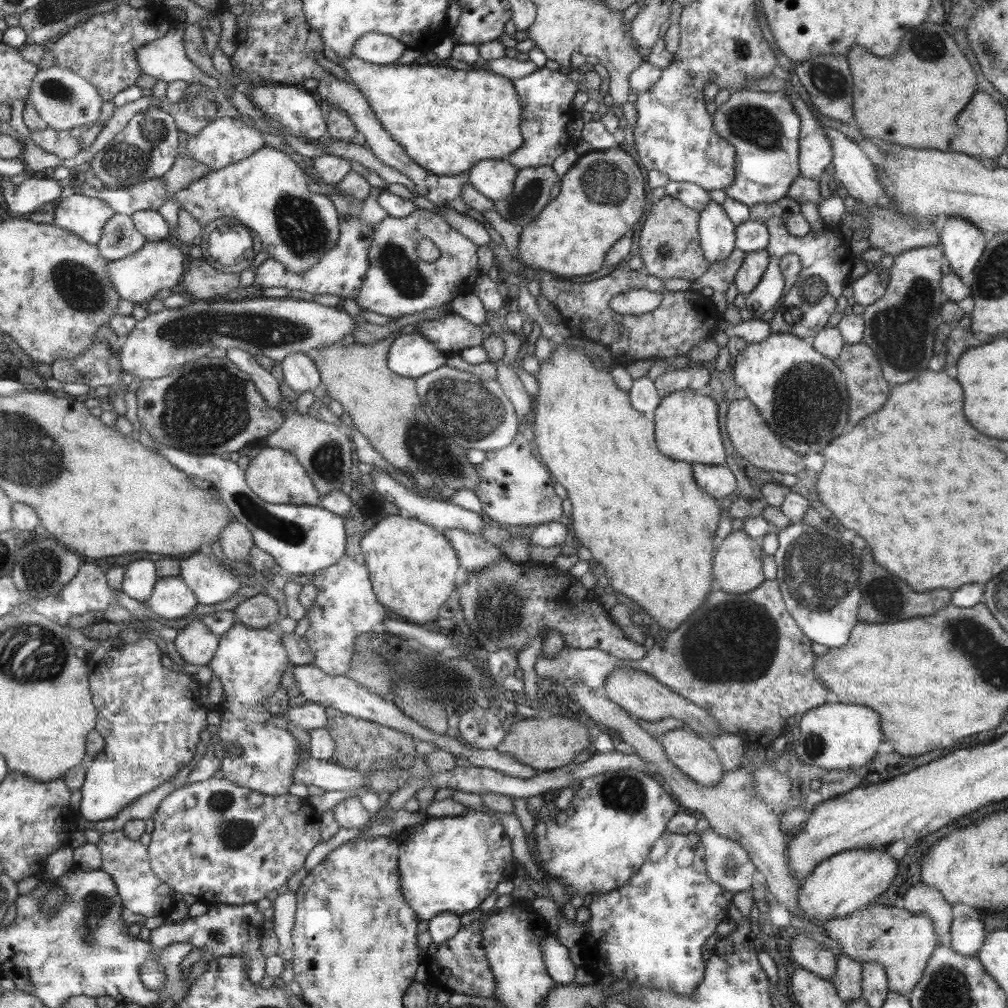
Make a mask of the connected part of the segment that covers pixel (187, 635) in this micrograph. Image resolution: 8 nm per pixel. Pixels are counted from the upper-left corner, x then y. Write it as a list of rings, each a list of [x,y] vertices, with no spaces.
[[[200,621],[187,623],[182,630],[172,638],[177,654],[183,662],[205,666],[209,658],[216,652],[217,636],[213,636]]]

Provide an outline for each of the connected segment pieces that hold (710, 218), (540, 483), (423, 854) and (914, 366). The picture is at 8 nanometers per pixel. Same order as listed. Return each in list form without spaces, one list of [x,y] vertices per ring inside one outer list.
[[[710,198],[698,212],[698,231],[701,247],[708,266],[722,261],[734,249],[734,223],[723,212],[722,206]]]
[[[518,431],[513,442],[505,448],[487,451],[485,459],[474,465],[479,482],[474,488],[475,496],[479,499],[481,510],[495,520],[497,524],[519,526],[521,532],[537,526],[542,522],[557,520],[561,514],[561,498],[553,492],[553,482],[541,462],[531,456],[531,446]]]
[[[467,809],[467,812],[463,816],[443,817],[434,821],[424,821],[415,826],[407,826],[401,832],[399,836],[394,838],[395,843],[399,842],[398,846],[398,869],[401,874],[401,886],[403,898],[409,903],[411,910],[414,914],[418,915],[419,921],[429,921],[431,918],[437,917],[441,913],[455,914],[455,916],[461,916],[471,910],[478,908],[486,897],[496,892],[498,884],[503,881],[517,881],[518,875],[513,874],[513,852],[511,852],[511,844],[509,844],[509,838],[505,836],[503,832],[503,826],[499,824],[499,820],[495,816],[488,816],[483,812],[477,810]]]
[[[929,245],[900,252],[893,256],[893,263],[886,270],[888,273],[888,285],[885,294],[878,301],[869,304],[860,316],[863,318],[864,333],[862,342],[871,347],[881,364],[883,377],[888,384],[903,384],[909,378],[928,370],[928,361],[933,356],[933,337],[938,324],[938,312],[947,301],[943,296],[939,285],[941,272],[939,272],[939,260],[941,250],[938,245]]]

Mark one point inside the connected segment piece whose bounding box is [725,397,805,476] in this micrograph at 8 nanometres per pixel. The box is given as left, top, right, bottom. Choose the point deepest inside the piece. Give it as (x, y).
(752, 438)

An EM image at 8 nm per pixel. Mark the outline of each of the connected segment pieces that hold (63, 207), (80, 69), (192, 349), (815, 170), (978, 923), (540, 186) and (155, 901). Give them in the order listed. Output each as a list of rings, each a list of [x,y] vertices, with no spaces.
[[[81,191],[61,199],[55,211],[57,226],[78,234],[94,245],[101,242],[105,225],[116,213],[108,202],[83,195]]]
[[[120,1],[111,5],[112,11],[78,24],[69,34],[50,47],[56,58],[55,65],[70,68],[98,88],[103,102],[111,102],[124,88],[133,86],[141,74],[137,63],[137,50],[148,42],[161,38],[174,28],[175,22],[167,14],[167,8],[149,1],[148,5],[133,8]]]
[[[259,297],[227,301],[197,299],[188,306],[149,313],[122,343],[121,364],[136,381],[173,375],[183,364],[207,357],[211,350],[240,348],[253,357],[267,356],[281,363],[287,355],[340,342],[345,335],[353,336],[355,323],[339,307],[321,306],[288,297]]]
[[[786,88],[785,95],[793,103],[794,110],[801,116],[801,130],[797,140],[799,175],[818,180],[833,156],[830,139],[822,133],[821,124],[811,115],[811,111],[799,98],[795,88]]]
[[[965,916],[953,919],[948,930],[946,943],[963,956],[977,954],[987,933],[983,929],[984,924],[982,921],[981,918],[977,920],[977,918]]]
[[[551,166],[519,169],[511,194],[505,200],[495,201],[494,209],[505,222],[520,230],[533,222],[548,203],[549,189],[559,180]]]
[[[118,830],[101,835],[98,846],[104,857],[102,869],[115,879],[126,910],[149,918],[165,917],[174,908],[174,891],[150,869],[149,852],[143,844],[140,844],[138,840],[129,839],[124,830]]]

